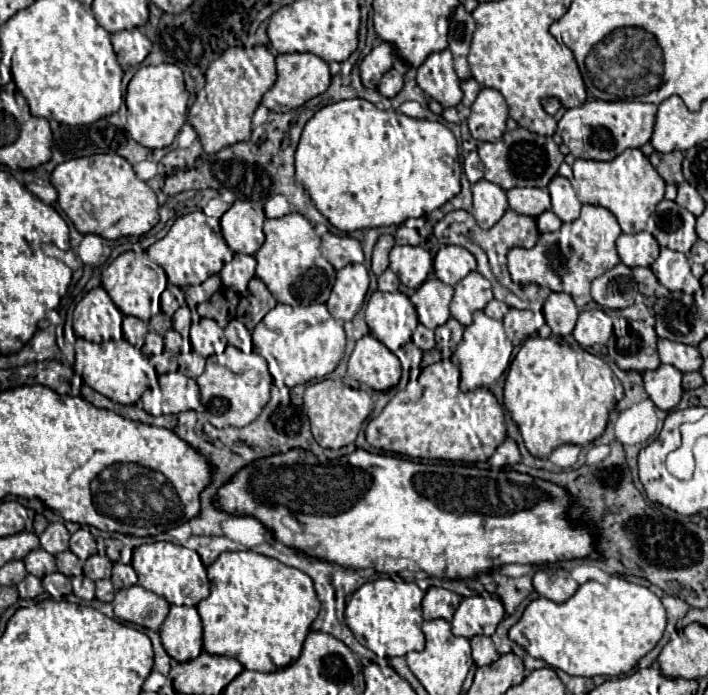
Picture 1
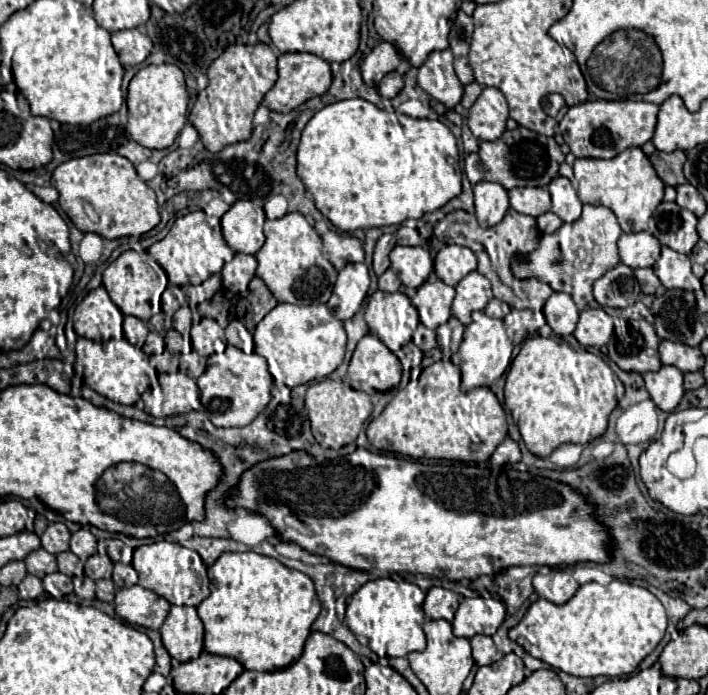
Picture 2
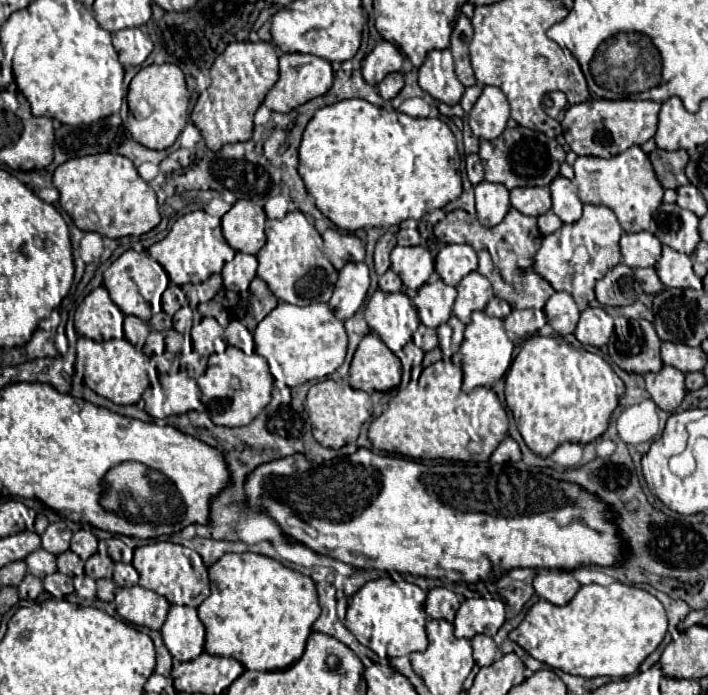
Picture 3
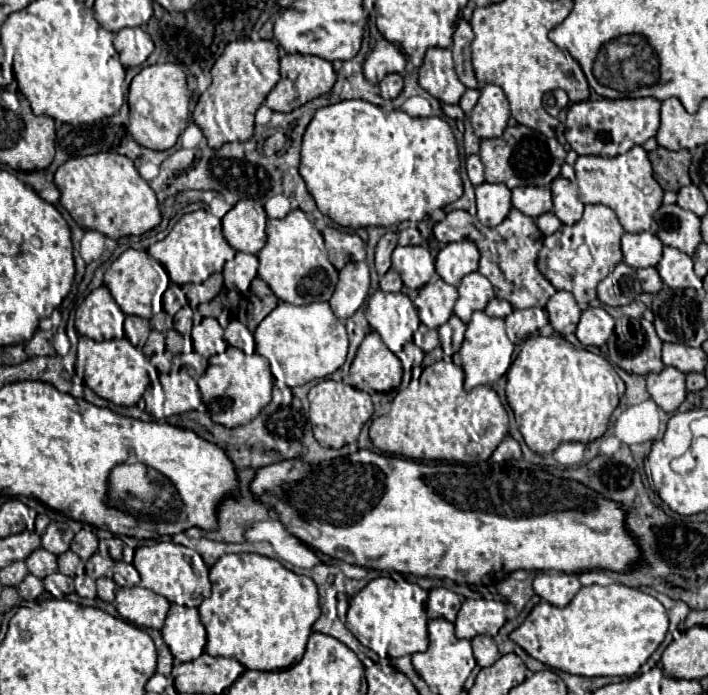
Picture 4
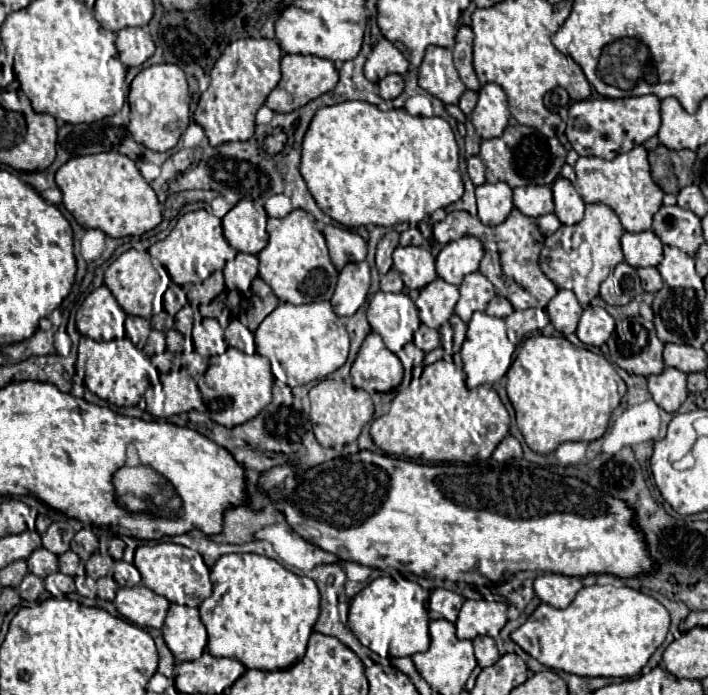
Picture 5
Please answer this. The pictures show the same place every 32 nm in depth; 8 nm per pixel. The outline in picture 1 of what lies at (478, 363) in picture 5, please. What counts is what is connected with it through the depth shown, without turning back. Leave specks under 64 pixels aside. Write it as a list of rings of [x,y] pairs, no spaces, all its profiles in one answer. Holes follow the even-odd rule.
[[[474,312],[474,322],[466,326],[464,338],[456,348],[456,354],[460,358],[460,390],[474,390],[474,388],[488,388],[494,384],[504,370],[510,366],[510,356],[512,356],[512,342],[506,338],[504,326],[500,320],[492,320],[484,312]]]

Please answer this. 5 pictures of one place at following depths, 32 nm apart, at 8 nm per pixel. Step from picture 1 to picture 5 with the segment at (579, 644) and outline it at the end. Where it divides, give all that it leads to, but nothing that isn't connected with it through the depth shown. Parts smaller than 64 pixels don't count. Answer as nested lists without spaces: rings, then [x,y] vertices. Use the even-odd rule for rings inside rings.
[[[584,586],[572,604],[556,610],[540,604],[534,614],[512,632],[512,640],[540,664],[576,676],[634,678],[648,664],[670,628],[668,610],[628,586]]]

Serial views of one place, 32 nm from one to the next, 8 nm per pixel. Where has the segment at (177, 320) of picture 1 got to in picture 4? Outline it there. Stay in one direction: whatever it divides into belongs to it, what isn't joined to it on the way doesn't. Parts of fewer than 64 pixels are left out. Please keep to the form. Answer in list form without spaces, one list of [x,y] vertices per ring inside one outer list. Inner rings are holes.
[[[186,305],[174,316],[174,328],[180,332],[184,340],[184,350],[187,353],[193,351],[193,343],[191,338],[191,330],[193,326],[193,310]]]

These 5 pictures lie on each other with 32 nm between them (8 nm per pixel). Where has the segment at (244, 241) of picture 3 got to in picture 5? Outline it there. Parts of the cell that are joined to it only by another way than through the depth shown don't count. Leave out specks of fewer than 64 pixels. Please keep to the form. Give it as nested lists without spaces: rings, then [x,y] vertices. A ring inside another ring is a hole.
[[[240,200],[224,218],[224,238],[228,244],[246,254],[258,254],[268,244],[266,214],[254,208],[254,202]]]

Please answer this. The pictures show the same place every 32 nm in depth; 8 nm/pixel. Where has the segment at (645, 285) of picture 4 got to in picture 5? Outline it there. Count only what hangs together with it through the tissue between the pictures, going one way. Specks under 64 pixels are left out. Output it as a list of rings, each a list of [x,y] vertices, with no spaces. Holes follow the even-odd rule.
[[[638,268],[638,276],[640,276],[642,288],[646,292],[656,294],[664,286],[664,280],[662,280],[662,276],[660,276],[660,272],[656,268]]]

